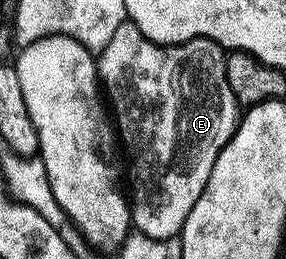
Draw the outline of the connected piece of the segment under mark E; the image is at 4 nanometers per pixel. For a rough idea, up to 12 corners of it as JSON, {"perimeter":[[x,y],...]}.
{"perimeter":[[208,37],[97,66],[138,234],[182,232],[241,115]]}

